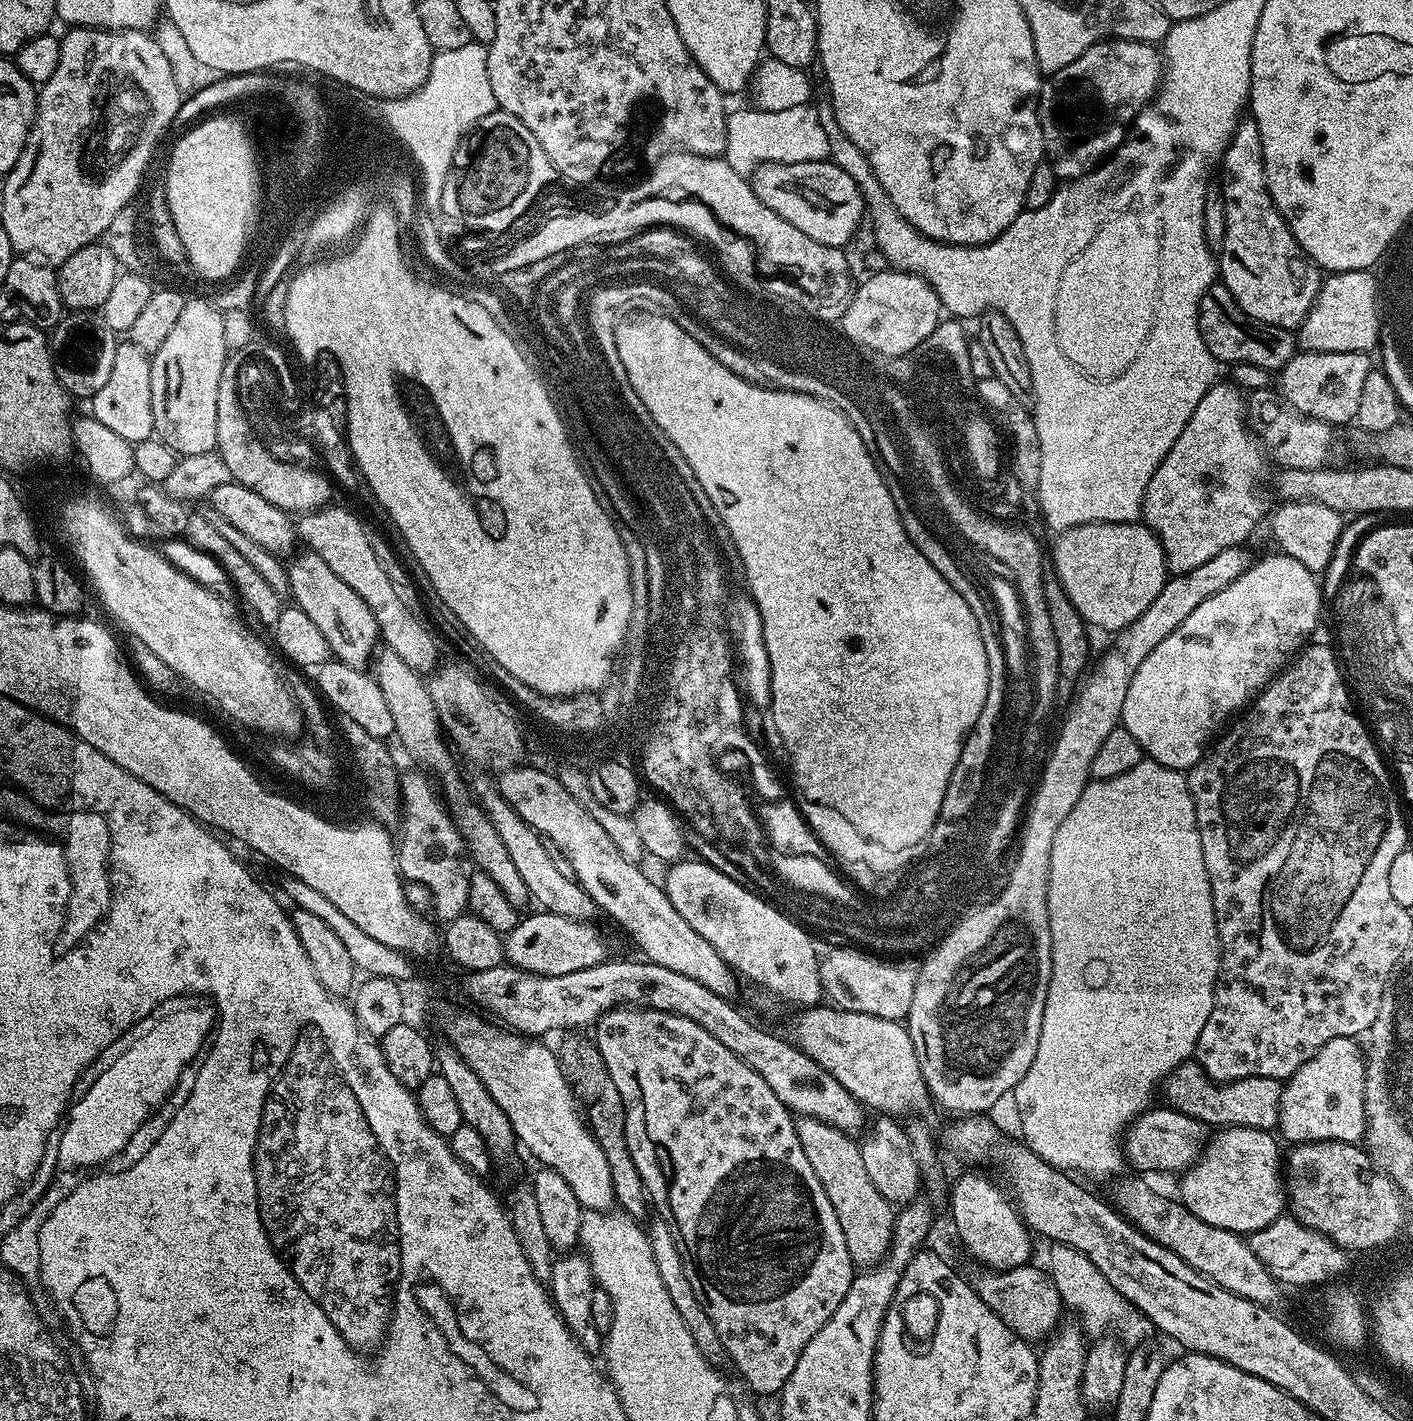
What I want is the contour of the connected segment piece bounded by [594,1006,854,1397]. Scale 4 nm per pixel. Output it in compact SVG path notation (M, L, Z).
M621 1006L602 1014L594 1025L594 1031L595 1046L601 1052L602 1061L616 1087L618 1103L625 1110L624 1136L630 1157L641 1175L651 1207L656 1207L655 1215L664 1220L666 1226L670 1226L670 1234L674 1236L678 1254L682 1254L682 1262L686 1266L686 1279L694 1289L698 1302L702 1302L706 1318L714 1322L714 1330L718 1330L718 1338L722 1338L722 1346L731 1367L740 1371L739 1379L758 1395L775 1397L784 1387L786 1378L794 1374L794 1366L798 1366L798 1358L802 1358L806 1342L810 1342L810 1338L814 1338L814 1334L826 1326L830 1314L834 1314L842 1298L846 1298L846 1290L850 1290L854 1275L850 1250L846 1250L846 1234L842 1234L838 1214L834 1214L834 1206L830 1206L830 1198L826 1198L822 1182L818 1182L814 1169L806 1159L802 1142L798 1142L793 1113L785 1104L778 1102L774 1090L770 1090L770 1086L766 1086L762 1077L754 1074L754 1070L750 1070L750 1066L746 1066L738 1054L726 1050L726 1046L714 1038L714 1034L702 1030L702 1026L698 1026L698 1022L690 1022L690 1018L653 1008Z

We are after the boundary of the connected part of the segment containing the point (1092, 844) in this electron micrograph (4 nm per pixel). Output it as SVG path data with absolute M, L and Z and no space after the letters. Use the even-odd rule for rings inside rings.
M1145 758L1138 762L1138 766L1134 766L1134 770L1118 778L1092 780L1086 785L1082 798L1078 798L1078 806L1074 806L1070 814L1066 814L1066 822L1062 822L1062 826L1058 826L1058 834L1054 834L1054 846L1050 850L1048 913L1052 939L1052 973L1042 1019L1043 1039L1038 1045L1038 1054L1034 1054L1030 1070L1026 1070L1026 1078L1022 1078L1022 1082L1018 1082L1018 1086L1010 1093L1011 1099L1016 1099L1016 1112L1020 1115L1019 1135L1025 1146L1038 1154L1038 1158L1042 1158L1042 1162L1061 1172L1089 1176L1092 1180L1111 1181L1119 1177L1123 1173L1120 1171L1126 1168L1122 1137L1128 1126L1150 1108L1153 1103L1152 1091L1156 1087L1156 1090L1159 1089L1180 1064L1193 1059L1198 1034L1202 1034L1202 1026L1206 1026L1206 1018L1210 1018L1210 1010L1214 1006L1216 976L1220 973L1220 939L1214 918L1212 887L1206 874L1206 862L1202 858L1202 838L1196 829L1196 807L1185 773ZM1123 956L1124 964L1116 964L1116 960ZM1116 1036L1120 1036L1120 1040L1128 1040L1128 1064L1096 1064L1096 1060L1100 1060L1100 1052L1108 1052L1108 1056L1116 1052L1116 1044L1112 1044Z

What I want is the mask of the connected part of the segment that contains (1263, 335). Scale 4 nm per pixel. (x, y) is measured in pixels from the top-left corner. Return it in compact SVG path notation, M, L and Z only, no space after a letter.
M1223 282L1210 285L1206 294L1202 294L1202 302L1198 306L1198 326L1202 330L1202 342L1206 342L1210 354L1214 354L1221 365L1250 363L1251 366L1279 370L1298 351L1298 336L1293 329L1270 326L1250 318L1250 314L1246 314L1246 310L1234 302L1234 294L1226 290Z

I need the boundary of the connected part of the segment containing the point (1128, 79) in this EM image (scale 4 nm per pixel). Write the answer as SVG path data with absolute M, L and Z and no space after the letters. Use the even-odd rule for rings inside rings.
M1113 38L1090 46L1070 66L1051 73L1038 93L1042 148L1054 174L1061 181L1077 180L1093 168L1099 168L1124 143L1130 125L1156 95L1162 79L1162 56L1157 45L1137 40Z

